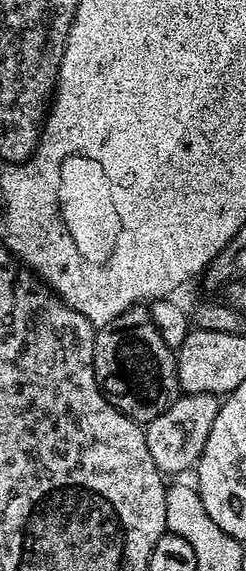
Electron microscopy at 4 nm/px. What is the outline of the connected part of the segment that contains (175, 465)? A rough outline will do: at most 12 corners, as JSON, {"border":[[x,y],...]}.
{"border":[[181,393],[147,423],[161,474],[199,463],[221,399]]}

